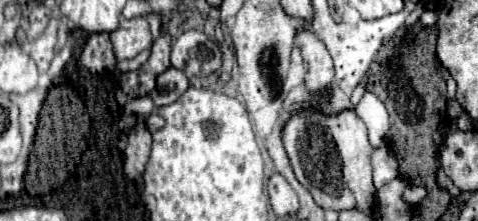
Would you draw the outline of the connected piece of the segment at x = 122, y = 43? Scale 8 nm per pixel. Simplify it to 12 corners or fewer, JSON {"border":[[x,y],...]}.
{"border":[[141,16],[111,32],[117,60],[135,58],[153,44]]}

